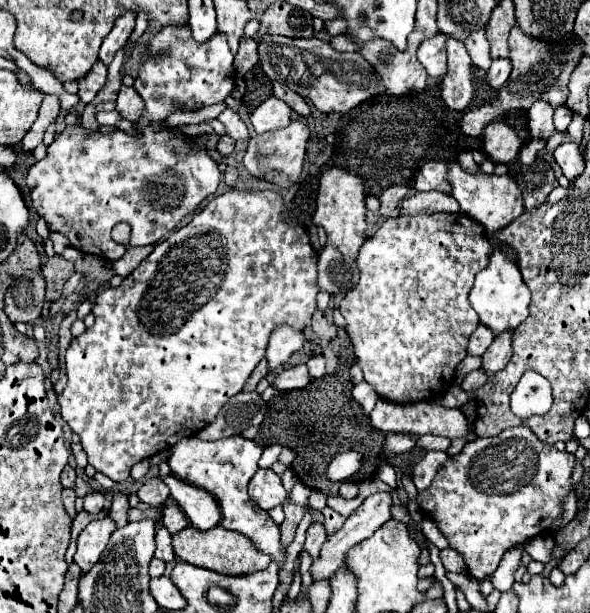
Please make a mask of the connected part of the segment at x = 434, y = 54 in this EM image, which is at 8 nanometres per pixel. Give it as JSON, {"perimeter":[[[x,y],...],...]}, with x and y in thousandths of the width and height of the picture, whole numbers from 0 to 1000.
{"perimeter":[[[741,54],[737,60],[727,60],[710,73],[707,93],[710,93],[714,106],[724,113],[727,126],[751,126],[758,119],[754,67],[758,67],[758,60]]]}

